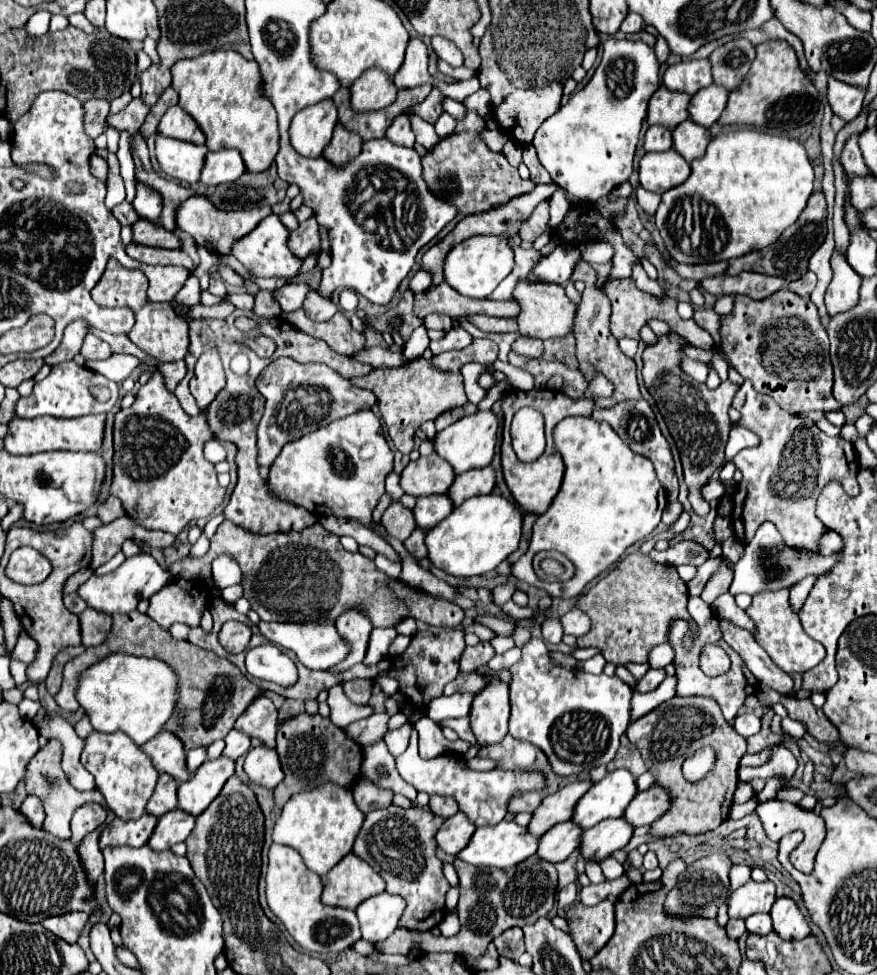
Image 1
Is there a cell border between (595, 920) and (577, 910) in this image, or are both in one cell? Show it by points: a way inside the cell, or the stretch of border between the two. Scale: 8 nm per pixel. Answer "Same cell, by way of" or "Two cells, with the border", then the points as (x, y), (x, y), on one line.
Same cell, by way of (586, 914)

